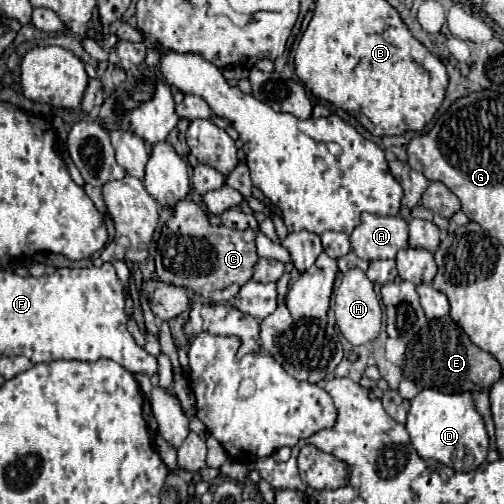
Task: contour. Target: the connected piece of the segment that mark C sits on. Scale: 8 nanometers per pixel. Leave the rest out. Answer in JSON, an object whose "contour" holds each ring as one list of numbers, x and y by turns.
{"contour":[[182,200,176,204,172,220,162,228,156,274,162,282,188,288,206,302,228,302,252,278,256,262,256,230,234,230,224,224,214,228,202,206]]}

